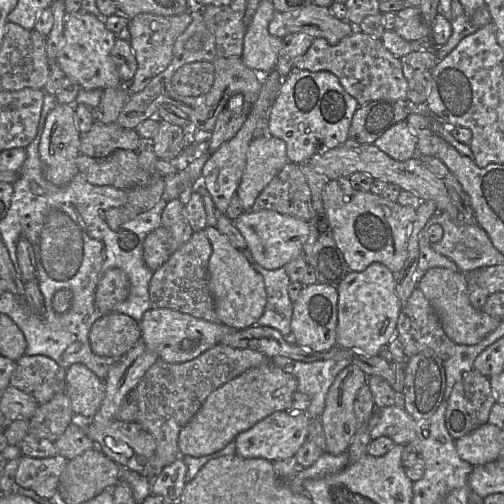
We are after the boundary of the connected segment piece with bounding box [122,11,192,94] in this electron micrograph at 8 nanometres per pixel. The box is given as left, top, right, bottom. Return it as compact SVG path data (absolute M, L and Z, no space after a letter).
M187 11L174 16L142 13L128 20L127 26L131 34L129 43L137 60L137 70L131 82L122 82L123 85L128 85L130 94L143 90L156 75L168 67L173 58L174 43L191 21L192 14Z

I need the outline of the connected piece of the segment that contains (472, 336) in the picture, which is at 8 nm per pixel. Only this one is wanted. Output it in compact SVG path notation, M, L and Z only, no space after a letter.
M433 267L426 271L417 286L434 308L442 328L456 345L475 345L493 332L502 320L472 307L468 298L466 273Z

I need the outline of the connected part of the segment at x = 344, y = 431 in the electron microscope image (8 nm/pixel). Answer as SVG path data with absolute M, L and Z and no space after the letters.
M350 364L334 379L322 414L326 452L339 455L347 451L358 430L354 402L368 376L356 365Z

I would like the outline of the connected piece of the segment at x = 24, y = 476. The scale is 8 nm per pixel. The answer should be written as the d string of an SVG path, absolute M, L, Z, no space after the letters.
M59 454L50 458L20 456L15 484L49 500L58 492L59 477L67 463Z

